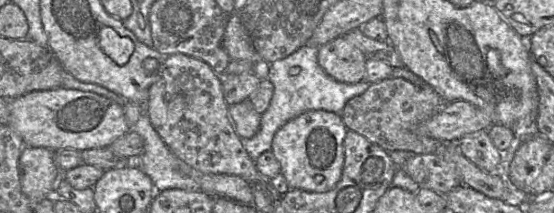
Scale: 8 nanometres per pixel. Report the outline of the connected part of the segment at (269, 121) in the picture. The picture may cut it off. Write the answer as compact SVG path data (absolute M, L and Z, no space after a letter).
M304 45L289 56L269 63L268 79L274 87L272 99L268 108L261 114L257 133L248 139L241 138L243 147L253 161L271 149L274 134L288 121L312 110L325 110L340 115L347 101L364 93L369 87L370 83L366 81L348 84L328 76L318 64L318 48Z

